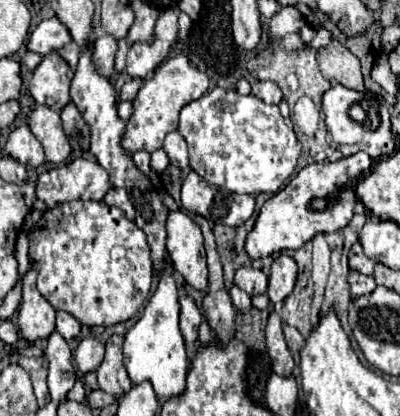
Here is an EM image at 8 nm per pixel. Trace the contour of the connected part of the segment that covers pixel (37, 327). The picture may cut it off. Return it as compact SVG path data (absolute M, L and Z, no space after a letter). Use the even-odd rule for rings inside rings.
M29 270L23 276L23 300L17 316L19 336L29 342L49 338L51 332L55 330L55 314L57 314L55 308L39 294L35 278L37 278L35 270Z

